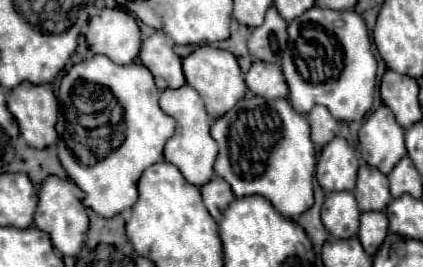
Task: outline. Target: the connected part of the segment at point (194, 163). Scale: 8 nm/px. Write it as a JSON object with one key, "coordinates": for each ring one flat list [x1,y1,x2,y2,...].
{"coordinates":[[184,85,180,89,166,89,160,95,160,109,166,115,176,119,176,133,172,135,172,139,168,139,168,143,164,147,166,161,176,165,184,173,186,181,190,181,192,185,198,185,198,187,206,185,214,177,212,165,218,155,218,145,214,143,214,139,210,135,212,117,206,113,202,97,190,85]]}

